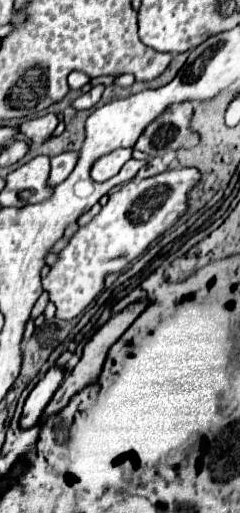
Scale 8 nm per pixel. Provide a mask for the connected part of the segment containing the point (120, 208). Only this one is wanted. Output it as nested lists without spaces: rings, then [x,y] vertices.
[[[178,168],[146,180],[134,178],[120,190],[112,192],[108,204],[102,206],[98,216],[86,226],[80,226],[78,232],[74,232],[68,244],[58,252],[58,260],[50,266],[48,276],[42,278],[42,288],[48,292],[48,300],[56,306],[56,318],[76,318],[102,292],[108,274],[124,270],[152,240],[164,234],[186,212],[186,194],[198,178],[198,170]]]

